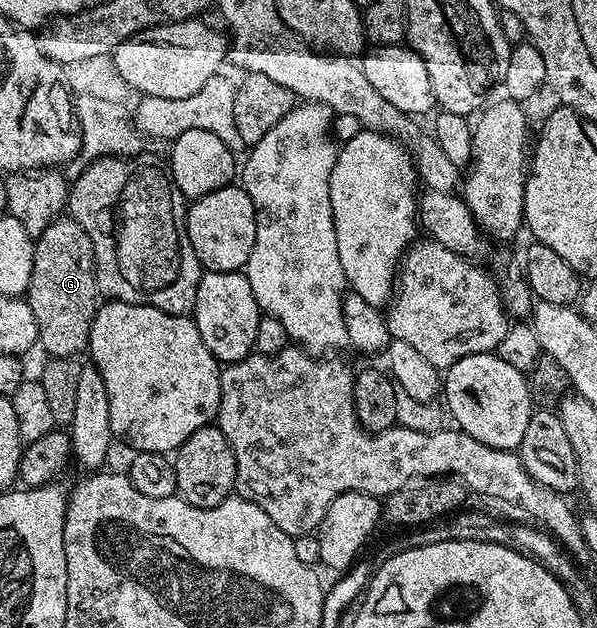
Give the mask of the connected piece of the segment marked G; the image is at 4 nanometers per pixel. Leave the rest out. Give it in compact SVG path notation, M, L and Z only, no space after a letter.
M69 215L56 217L41 235L34 238L33 275L29 279L29 287L25 299L29 307L33 307L33 315L37 319L39 345L51 357L78 358L79 352L88 348L91 339L91 324L97 308L97 290L95 287L95 252L89 235Z

